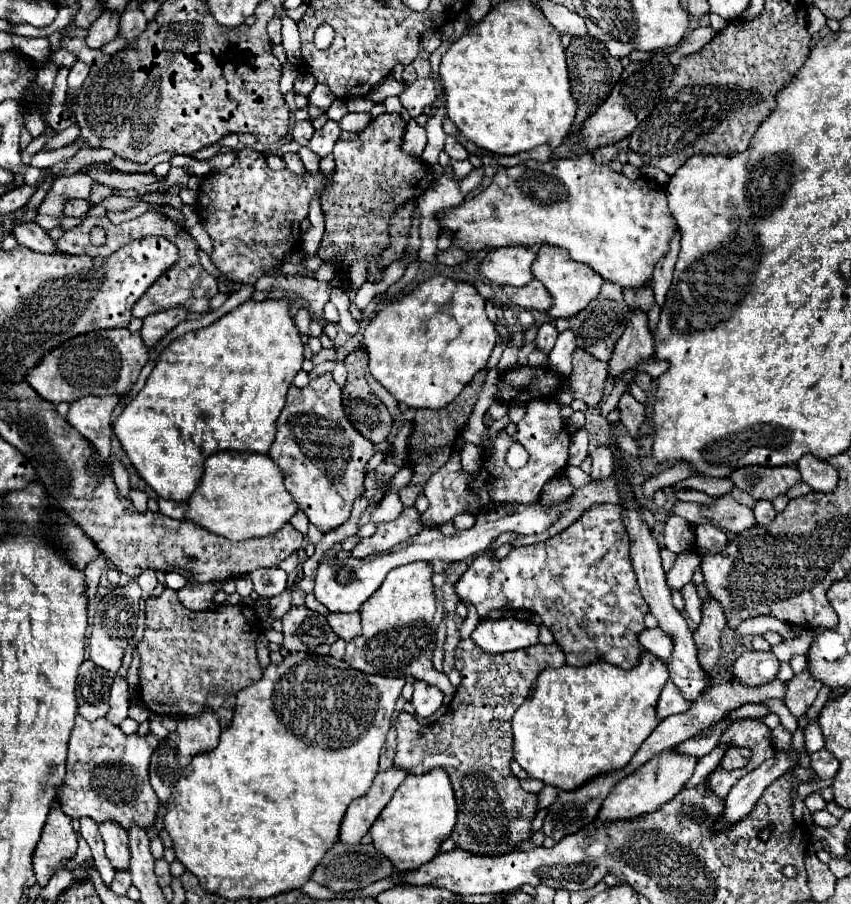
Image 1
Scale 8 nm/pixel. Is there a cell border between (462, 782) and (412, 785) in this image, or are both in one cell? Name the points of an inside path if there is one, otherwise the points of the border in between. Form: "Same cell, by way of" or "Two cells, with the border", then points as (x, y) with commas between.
Two cells, with the border (408, 775), (426, 774), (437, 768), (442, 768), (449, 775), (458, 810), (457, 821), (451, 832), (450, 839)

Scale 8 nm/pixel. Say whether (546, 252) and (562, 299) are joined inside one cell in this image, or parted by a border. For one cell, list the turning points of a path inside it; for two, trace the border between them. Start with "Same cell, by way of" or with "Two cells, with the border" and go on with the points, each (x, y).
Same cell, by way of (545, 276)

